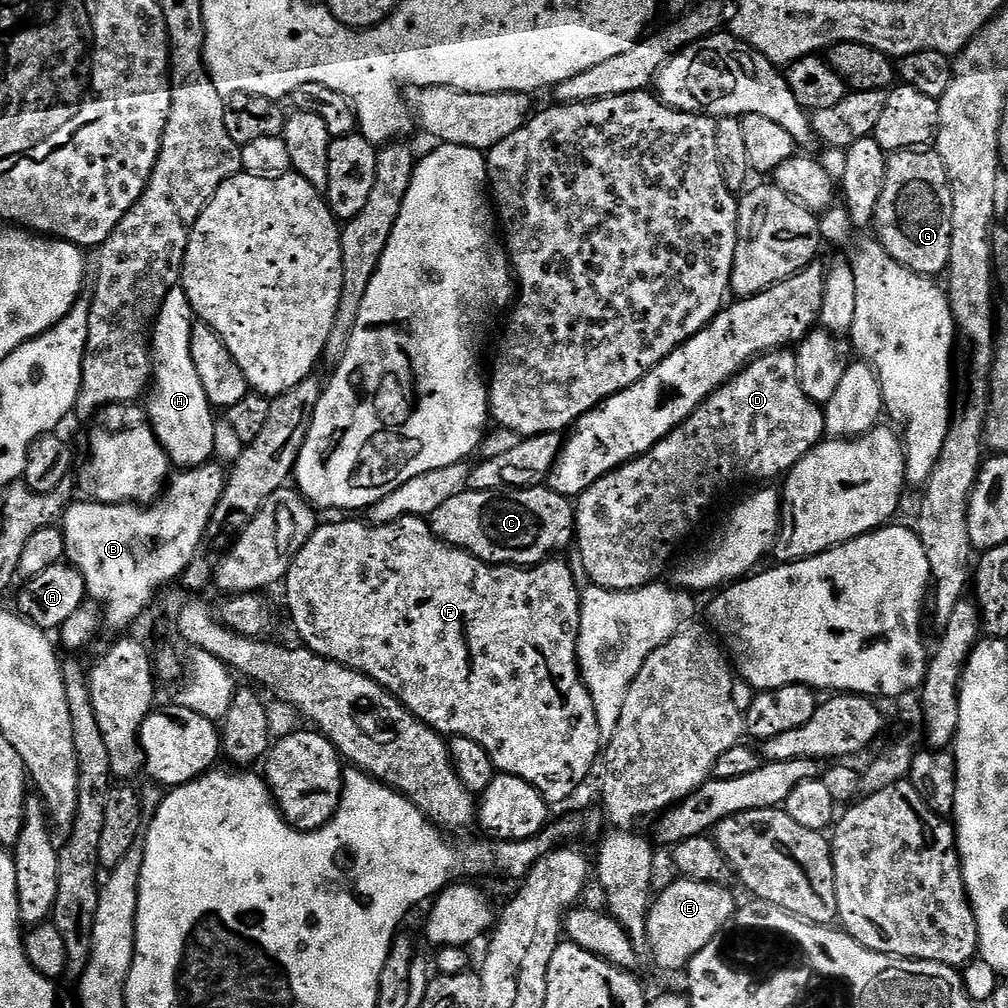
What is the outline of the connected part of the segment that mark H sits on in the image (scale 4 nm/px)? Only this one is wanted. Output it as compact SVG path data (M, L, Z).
M177 286L170 290L170 294L166 294L156 315L156 322L152 325L150 337L152 379L146 396L149 420L147 423L163 446L169 461L175 467L177 464L180 470L192 470L188 468L196 467L199 469L207 465L214 456L214 409L206 398L206 390L202 390L202 380L198 378L193 359L190 358L193 323L194 313L190 298L183 287Z

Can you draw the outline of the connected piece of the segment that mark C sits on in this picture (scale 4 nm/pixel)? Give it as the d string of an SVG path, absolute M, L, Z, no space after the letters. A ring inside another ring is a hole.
M551 486L497 490L459 492L450 502L442 502L430 517L432 533L445 544L460 548L497 566L531 566L542 564L545 560L560 554L563 548L572 548L576 534L576 509L567 496L558 494Z

